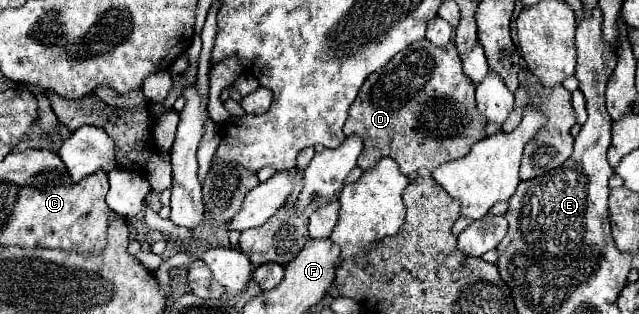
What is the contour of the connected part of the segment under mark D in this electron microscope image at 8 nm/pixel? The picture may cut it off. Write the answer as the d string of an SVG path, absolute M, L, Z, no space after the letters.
M419 40L365 80L349 110L345 134L363 138L365 144L359 158L363 170L373 168L387 156L409 176L419 168L435 170L443 162L467 156L471 146L487 136L485 124L481 114L477 114L475 86L461 70L455 44L433 46L429 40Z

